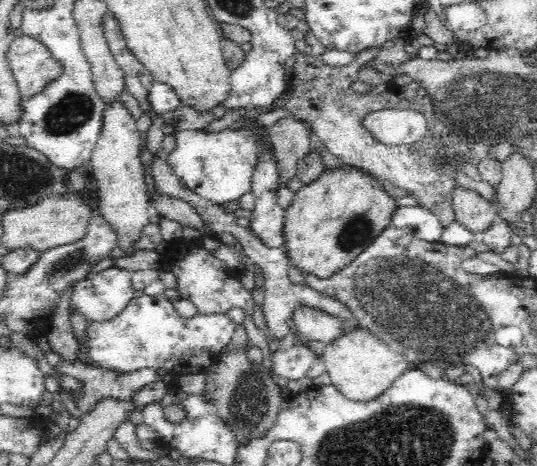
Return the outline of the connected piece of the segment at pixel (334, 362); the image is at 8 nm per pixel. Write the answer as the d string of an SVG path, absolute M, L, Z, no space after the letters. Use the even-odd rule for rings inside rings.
M358 325L349 326L344 337L327 345L320 359L325 364L325 371L330 374L331 384L348 401L356 403L374 401L408 370L409 365L400 351L390 349L376 339L368 329L359 328Z

